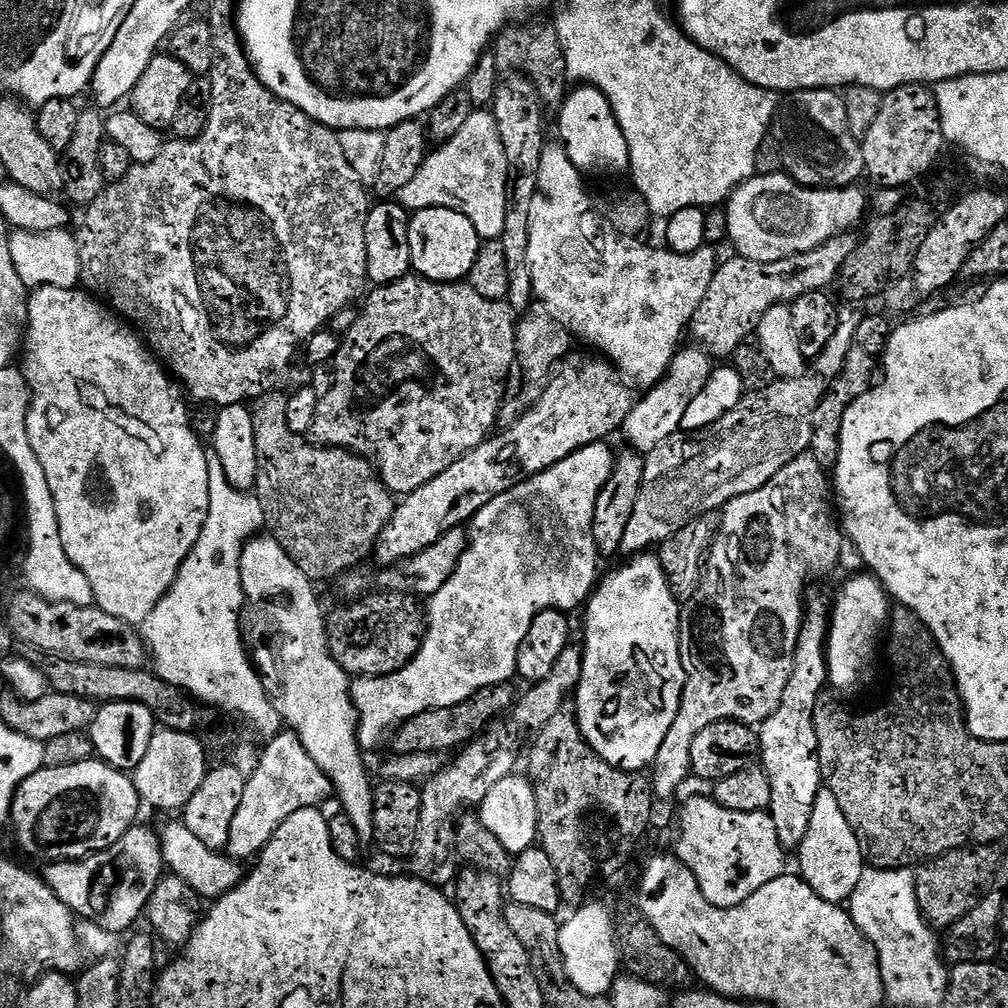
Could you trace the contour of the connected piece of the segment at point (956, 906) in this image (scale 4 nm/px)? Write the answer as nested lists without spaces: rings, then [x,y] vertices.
[[[973,844],[966,848],[955,848],[941,856],[935,856],[932,860],[925,860],[915,869],[916,897],[920,913],[929,925],[936,930],[947,930],[957,924],[963,916],[969,916],[984,899],[984,895],[992,891],[992,883],[996,877],[996,870],[1000,867],[1001,853],[991,844]]]

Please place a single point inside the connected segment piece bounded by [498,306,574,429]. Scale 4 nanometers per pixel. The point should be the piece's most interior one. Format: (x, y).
(542, 338)

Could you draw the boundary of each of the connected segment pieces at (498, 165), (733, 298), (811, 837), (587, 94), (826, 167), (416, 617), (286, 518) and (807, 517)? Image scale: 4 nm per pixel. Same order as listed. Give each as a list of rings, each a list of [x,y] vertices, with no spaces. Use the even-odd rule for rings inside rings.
[[[473,110],[454,138],[429,151],[418,174],[414,174],[414,178],[410,178],[410,182],[406,182],[404,189],[398,193],[398,200],[413,213],[421,212],[423,208],[449,208],[461,212],[470,218],[470,222],[474,222],[474,230],[478,230],[481,241],[499,240],[506,226],[508,167],[506,150],[502,150],[502,137],[498,135],[498,122],[491,110]]]
[[[841,234],[814,250],[782,258],[782,262],[754,262],[743,258],[726,261],[713,274],[708,293],[699,297],[700,305],[690,325],[690,336],[713,357],[731,357],[740,344],[755,333],[766,310],[775,304],[791,305],[792,301],[802,298],[802,294],[831,289],[831,284],[833,287],[837,283],[846,258],[854,254],[857,243],[857,237],[852,234]]]
[[[821,787],[814,802],[814,814],[810,814],[810,830],[806,830],[806,838],[802,838],[798,855],[799,875],[808,883],[810,890],[818,894],[818,898],[839,905],[851,901],[858,886],[858,878],[862,878],[864,873],[866,861],[850,822],[846,822],[846,814],[842,814],[842,806],[838,806],[838,798],[834,798],[829,788]]]
[[[592,85],[575,87],[565,97],[558,115],[560,142],[581,173],[614,174],[628,168],[629,147],[626,145],[625,135],[618,126],[617,116],[609,100],[599,89]]]
[[[811,88],[787,93],[779,101],[770,136],[782,150],[784,172],[804,188],[846,188],[865,175],[864,150],[850,134],[846,102],[839,91]]]
[[[380,590],[377,593],[369,600],[353,599],[356,600],[353,604],[344,604],[326,616],[328,648],[342,670],[352,678],[394,674],[416,657],[424,642],[425,605],[404,592]]]
[[[265,390],[251,401],[254,418],[254,442],[258,450],[258,474],[254,494],[262,502],[267,531],[290,554],[294,566],[313,582],[332,580],[353,571],[364,559],[371,557],[382,530],[390,522],[397,506],[393,493],[380,478],[371,460],[346,448],[326,448],[311,439],[294,434],[286,422],[288,396]]]
[[[812,451],[803,452],[798,458],[794,458],[786,466],[782,466],[782,470],[778,470],[778,474],[774,474],[774,478],[770,478],[770,482],[766,482],[766,486],[762,486],[758,490],[754,490],[750,494],[742,494],[741,496],[735,496],[731,502],[725,504],[720,512],[720,531],[716,533],[716,538],[712,542],[712,550],[708,554],[706,561],[706,567],[704,569],[704,578],[700,581],[698,590],[686,601],[683,601],[680,610],[680,657],[682,658],[682,670],[684,671],[684,693],[680,699],[680,709],[678,714],[674,718],[674,726],[670,726],[670,730],[666,734],[666,738],[662,738],[662,746],[658,746],[658,754],[654,758],[654,762],[650,766],[650,779],[652,781],[652,791],[657,797],[660,796],[672,796],[680,787],[683,786],[687,780],[690,780],[690,773],[692,771],[692,763],[690,762],[690,746],[694,742],[696,735],[702,730],[706,730],[706,726],[710,726],[714,722],[719,720],[739,720],[741,724],[747,724],[749,726],[759,726],[763,724],[766,718],[770,718],[770,714],[774,714],[774,710],[778,710],[778,702],[782,702],[782,694],[786,690],[786,682],[790,682],[790,674],[792,673],[792,667],[794,666],[794,654],[796,653],[796,647],[798,646],[798,634],[800,633],[800,627],[804,621],[804,610],[806,607],[806,599],[804,600],[804,583],[808,580],[808,575],[811,572],[828,572],[836,563],[840,560],[840,551],[843,550],[845,544],[846,548],[846,536],[842,531],[841,521],[838,519],[837,513],[834,511],[833,501],[830,499],[830,476],[825,468],[818,466],[818,458],[814,458]]]

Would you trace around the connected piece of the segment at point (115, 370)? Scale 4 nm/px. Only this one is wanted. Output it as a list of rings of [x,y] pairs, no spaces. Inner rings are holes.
[[[58,286],[35,289],[28,298],[28,327],[22,352],[25,355],[22,371],[30,393],[28,437],[38,462],[42,462],[42,470],[46,470],[50,494],[54,494],[54,510],[58,514],[58,530],[62,534],[62,546],[66,546],[66,558],[70,558],[70,562],[74,562],[74,566],[86,574],[95,607],[101,608],[106,614],[114,614],[114,618],[122,618],[122,622],[140,626],[176,581],[182,562],[186,562],[202,534],[210,510],[210,474],[206,448],[192,429],[189,401],[180,397],[181,389],[162,367],[161,361],[149,351],[143,339],[97,297],[84,290]]]

